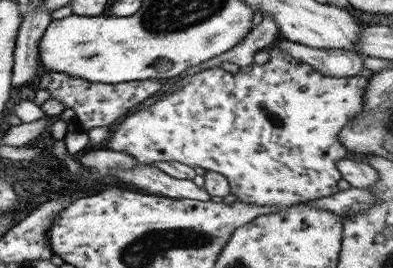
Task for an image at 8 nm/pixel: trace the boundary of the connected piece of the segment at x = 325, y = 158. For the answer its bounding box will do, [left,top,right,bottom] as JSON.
[103,46,367,208]

